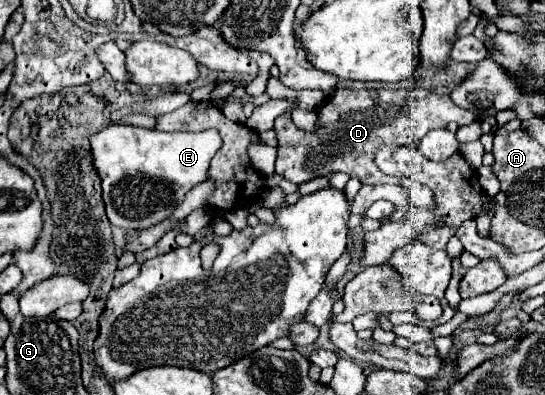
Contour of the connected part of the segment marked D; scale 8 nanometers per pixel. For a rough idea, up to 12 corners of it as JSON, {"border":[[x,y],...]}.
{"border":[[339,90],[315,134],[275,120],[275,172],[301,184],[347,172],[397,184],[373,162],[473,112],[415,90]]}

